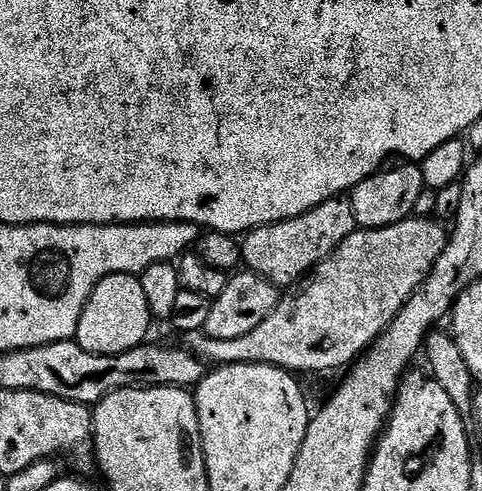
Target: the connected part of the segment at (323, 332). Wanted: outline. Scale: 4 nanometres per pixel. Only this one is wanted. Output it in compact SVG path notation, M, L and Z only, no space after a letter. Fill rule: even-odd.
M410 218L399 222L395 226L386 228L366 228L352 232L346 240L341 243L337 249L326 260L321 261L308 276L302 276L295 284L290 284L284 289L281 301L255 326L255 330L241 335L239 338L211 338L205 335L204 331L186 332L183 336L183 347L185 351L193 356L198 356L209 366L224 366L227 364L270 364L276 368L284 368L286 372L302 374L301 372L333 372L336 368L348 369L366 350L372 348L373 343L387 330L387 326L403 310L403 306L415 294L415 290L428 278L429 272L435 266L439 254L443 254L445 242L447 239L447 228L444 223L438 222L433 218Z

